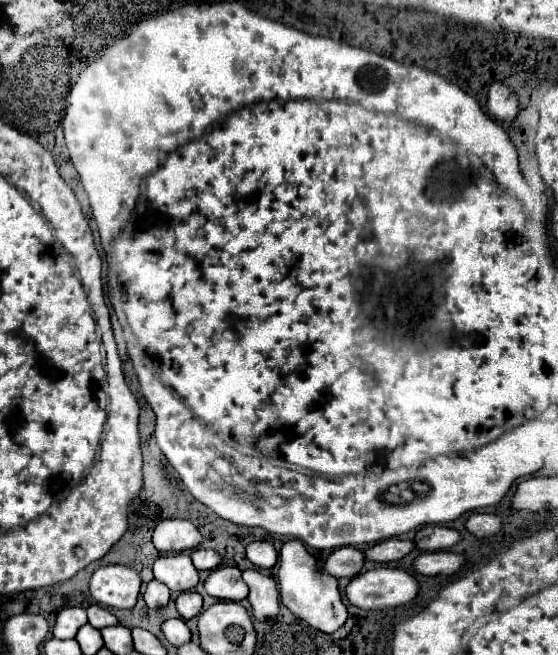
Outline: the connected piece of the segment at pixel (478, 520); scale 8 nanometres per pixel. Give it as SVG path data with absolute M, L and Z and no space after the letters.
M473 513L465 521L465 529L475 537L489 537L501 529L501 519L491 513Z

